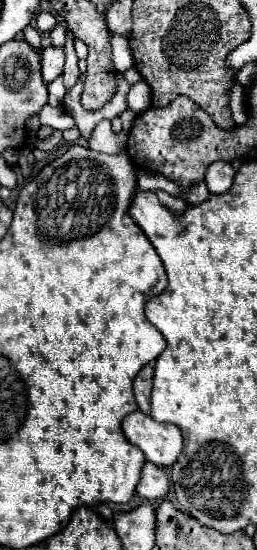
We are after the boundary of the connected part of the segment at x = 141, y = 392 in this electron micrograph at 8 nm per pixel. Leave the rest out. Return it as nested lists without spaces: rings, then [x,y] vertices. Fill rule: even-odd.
[[[153,363],[145,365],[133,381],[133,393],[139,409],[143,413],[151,413],[151,383],[153,383]]]

